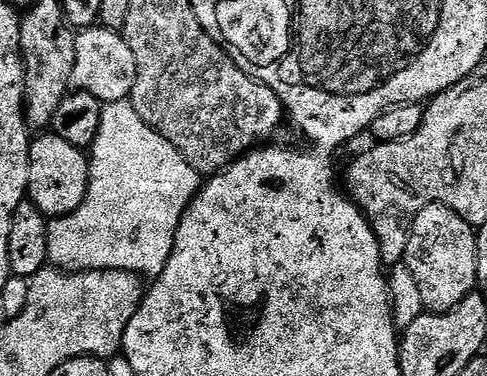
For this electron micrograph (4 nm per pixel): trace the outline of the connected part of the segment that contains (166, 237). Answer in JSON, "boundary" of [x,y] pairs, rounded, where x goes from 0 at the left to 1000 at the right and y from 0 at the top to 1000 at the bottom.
{"boundary":[[[246,266],[244,274],[216,277],[209,285],[203,356],[197,362],[183,404],[183,495],[181,516],[175,519],[160,559],[142,574],[121,574],[101,585],[101,630],[97,633],[97,665],[101,668],[101,702],[111,713],[136,723],[203,723],[226,713],[228,718],[253,718],[255,723],[279,723],[298,739],[320,739],[343,707],[349,691],[351,665],[357,654],[357,622],[363,620],[366,596],[398,524],[411,508],[413,468],[392,444],[390,434],[376,420],[363,391],[351,388],[318,343],[302,335],[277,293],[271,269]]]}

